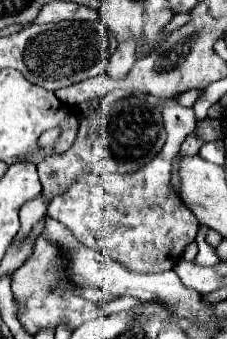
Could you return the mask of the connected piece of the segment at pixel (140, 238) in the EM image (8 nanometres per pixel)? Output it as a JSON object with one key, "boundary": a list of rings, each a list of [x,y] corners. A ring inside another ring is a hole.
{"boundary":[[[169,98],[163,104],[163,120],[165,120],[165,128],[167,128],[167,142],[165,142],[163,150],[147,166],[143,166],[141,170],[137,170],[133,174],[109,174],[105,178],[93,176],[93,174],[81,176],[65,194],[61,194],[59,198],[53,198],[53,202],[47,208],[47,216],[61,222],[63,226],[67,226],[71,230],[71,234],[79,238],[81,244],[107,254],[109,258],[121,262],[125,268],[129,268],[133,272],[143,272],[143,274],[173,270],[175,264],[179,262],[185,246],[195,240],[195,234],[199,228],[195,214],[173,194],[173,188],[169,184],[171,160],[179,154],[183,140],[197,126],[195,112],[193,112],[193,108],[181,106],[177,102],[177,98]]]}

